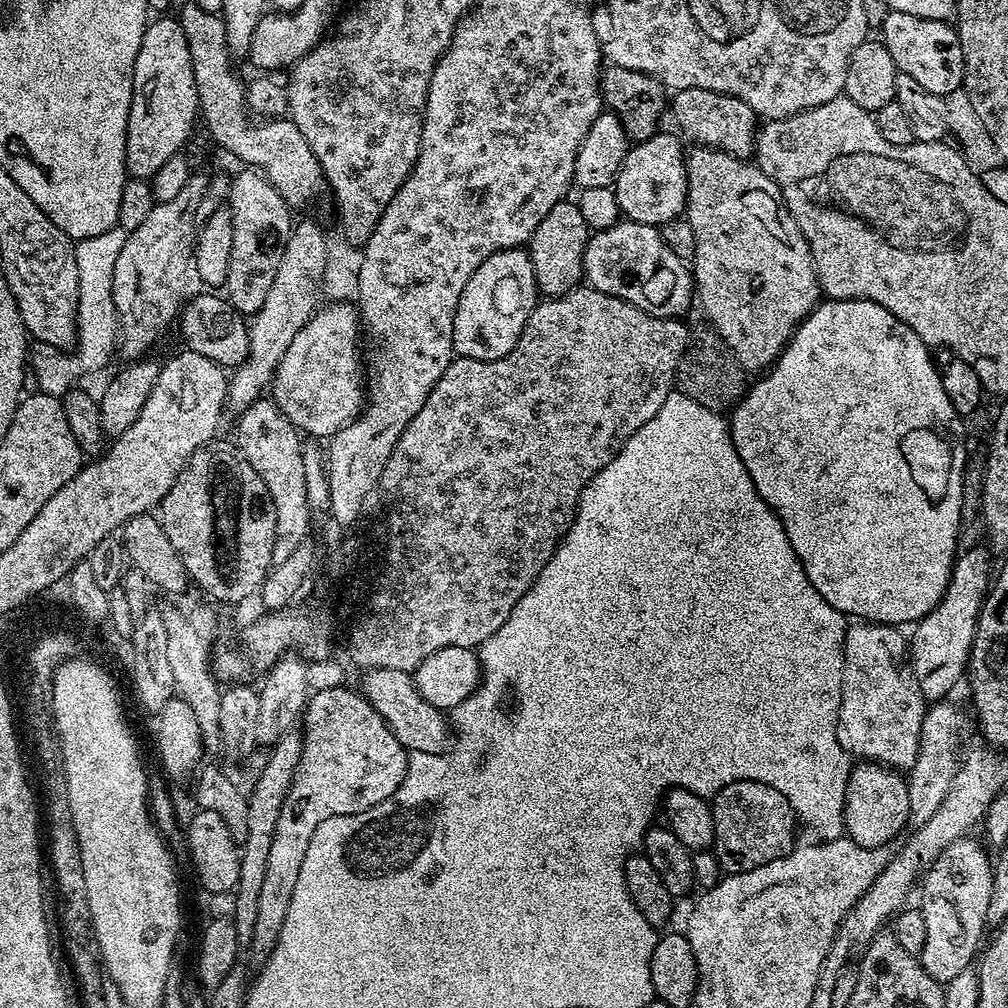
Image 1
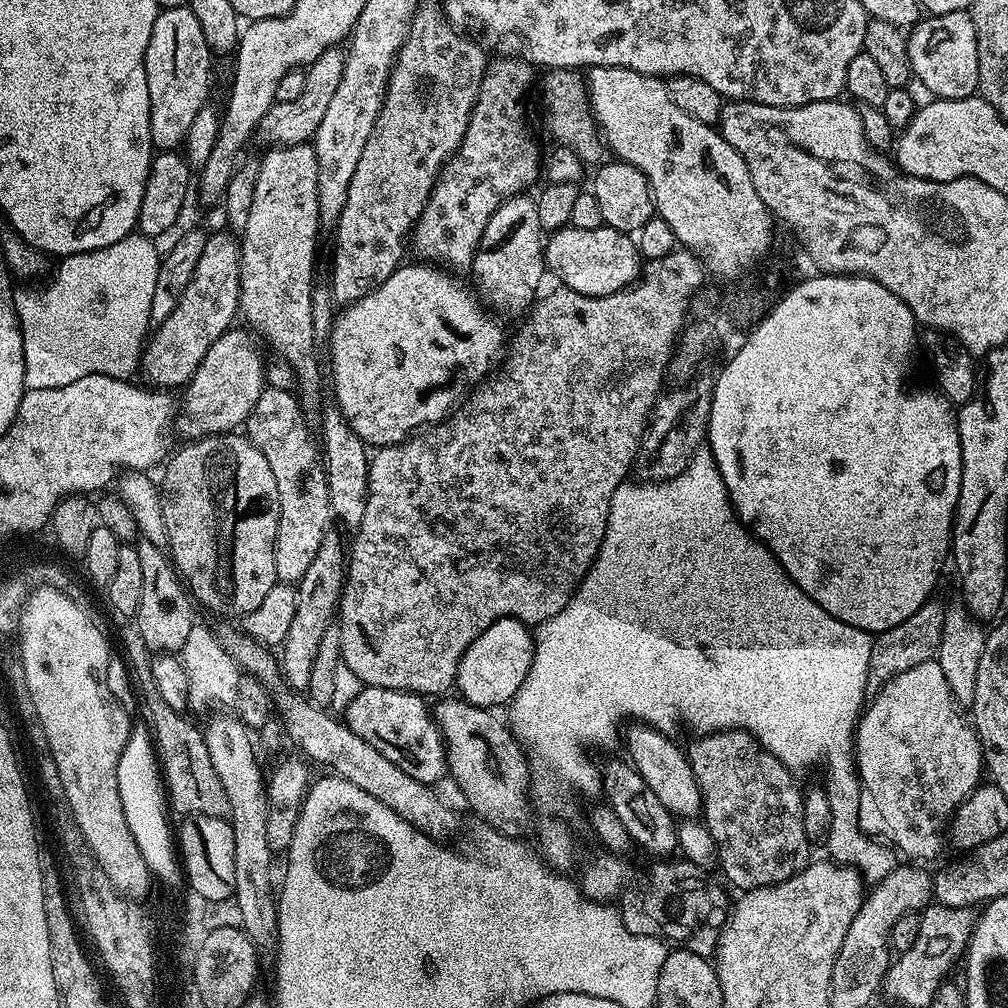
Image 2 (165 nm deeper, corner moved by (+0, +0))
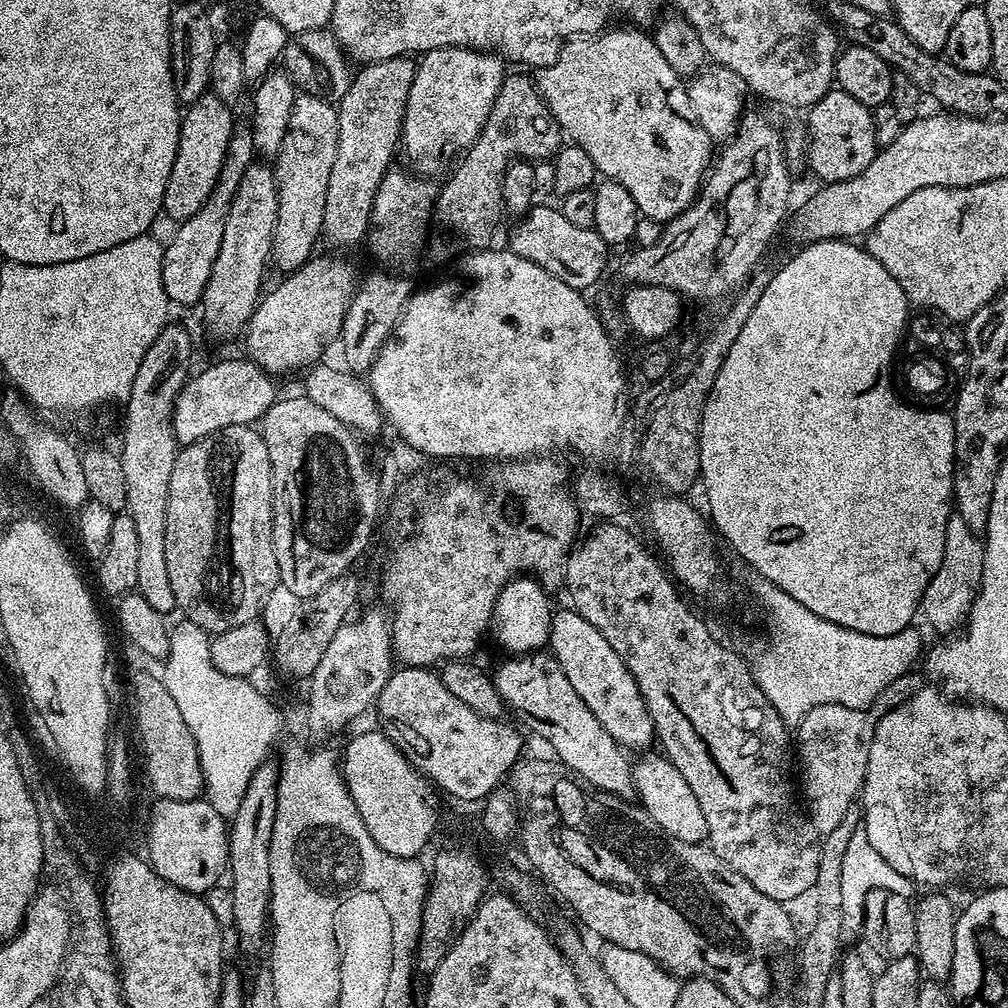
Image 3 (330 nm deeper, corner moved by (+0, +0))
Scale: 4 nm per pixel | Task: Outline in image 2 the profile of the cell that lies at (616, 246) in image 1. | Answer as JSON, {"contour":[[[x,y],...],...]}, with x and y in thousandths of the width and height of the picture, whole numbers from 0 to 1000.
{"contour":[[[566,224],[553,226],[543,235],[540,261],[559,285],[582,294],[600,294],[630,282],[637,270],[637,255],[624,231],[602,224],[573,228]]]}

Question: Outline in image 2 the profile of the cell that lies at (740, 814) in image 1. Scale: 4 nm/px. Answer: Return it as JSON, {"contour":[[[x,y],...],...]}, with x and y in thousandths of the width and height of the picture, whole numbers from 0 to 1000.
{"contour":[[[719,724],[694,728],[689,733],[681,745],[696,788],[698,818],[708,827],[708,839],[712,839],[713,864],[718,864],[719,871],[728,880],[741,883],[771,877],[797,863],[804,856],[804,834],[797,821],[798,790],[786,771],[789,770],[787,763],[772,756],[745,726]]]}

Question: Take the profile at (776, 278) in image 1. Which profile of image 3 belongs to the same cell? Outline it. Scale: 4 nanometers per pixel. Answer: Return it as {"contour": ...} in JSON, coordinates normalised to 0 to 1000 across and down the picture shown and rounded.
{"contour":[[[619,26],[623,28],[604,27],[602,30],[578,38],[567,38],[557,47],[556,57],[548,63],[545,67],[535,68],[534,74],[531,76],[530,82],[533,91],[537,97],[544,102],[548,115],[556,125],[557,132],[566,142],[572,143],[577,149],[581,149],[581,153],[585,153],[585,161],[589,161],[592,172],[596,176],[613,181],[617,185],[621,185],[621,188],[625,188],[625,192],[629,196],[629,200],[633,204],[636,214],[644,214],[656,220],[662,220],[670,216],[673,212],[677,212],[686,202],[688,201],[695,182],[703,170],[704,164],[708,159],[708,140],[706,136],[700,133],[700,129],[696,129],[696,125],[690,122],[686,114],[675,112],[677,109],[685,108],[685,97],[683,96],[683,88],[680,80],[669,69],[665,69],[665,62],[661,62],[661,58],[657,58],[657,50],[653,50],[650,39],[646,35],[639,33],[640,29],[635,26]]]}

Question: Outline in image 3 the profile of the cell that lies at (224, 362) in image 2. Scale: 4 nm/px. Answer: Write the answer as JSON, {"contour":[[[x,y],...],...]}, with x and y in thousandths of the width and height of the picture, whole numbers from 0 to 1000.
{"contour":[[[327,252],[331,254],[311,253],[309,258],[281,275],[275,286],[267,285],[258,295],[258,301],[254,303],[254,309],[246,316],[244,334],[246,333],[245,356],[255,361],[267,371],[274,369],[292,369],[296,365],[305,366],[318,356],[317,353],[325,344],[332,342],[337,336],[339,319],[343,308],[347,304],[350,292],[355,285],[355,273],[349,267],[345,258],[340,258],[340,253]]]}

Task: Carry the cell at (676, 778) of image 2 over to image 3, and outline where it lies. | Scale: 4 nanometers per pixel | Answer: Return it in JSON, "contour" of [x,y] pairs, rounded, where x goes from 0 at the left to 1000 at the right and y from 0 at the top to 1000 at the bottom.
{"contour":[[[569,605],[563,606],[553,606],[548,612],[548,624],[543,638],[547,651],[556,658],[558,669],[562,669],[562,674],[565,676],[565,681],[569,681],[573,692],[581,696],[585,708],[589,708],[589,712],[597,716],[605,732],[609,732],[612,738],[623,744],[646,743],[643,741],[649,738],[651,725],[645,704],[641,704],[641,696],[633,685],[633,677],[629,677],[625,665],[621,665],[609,641],[605,641],[605,637],[601,637],[601,633],[597,633],[597,629],[593,629],[593,625],[585,621],[581,613],[577,613],[577,609]]]}

